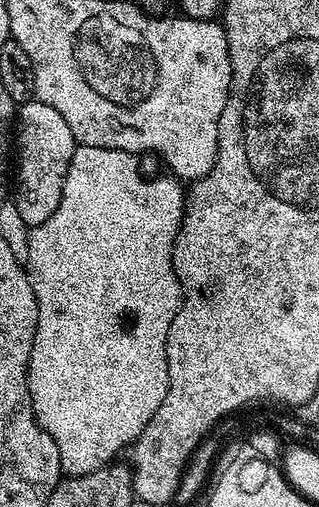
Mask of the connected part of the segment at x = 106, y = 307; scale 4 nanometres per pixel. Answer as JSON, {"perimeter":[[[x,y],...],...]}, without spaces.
{"perimeter":[[[77,145],[74,159],[70,159],[70,171],[66,171],[66,183],[62,187],[62,199],[58,211],[46,219],[46,223],[31,226],[28,234],[28,260],[26,272],[32,280],[32,290],[36,296],[36,330],[34,343],[28,360],[28,390],[32,400],[32,410],[36,421],[44,428],[46,435],[58,443],[60,468],[69,477],[86,475],[90,471],[103,469],[105,465],[115,462],[120,452],[127,450],[132,442],[142,435],[158,407],[165,399],[169,386],[168,368],[170,366],[170,323],[178,315],[182,300],[182,286],[176,278],[172,256],[174,243],[184,221],[186,212],[186,189],[175,176],[143,177],[137,154],[127,153],[110,147],[90,147]]]}

